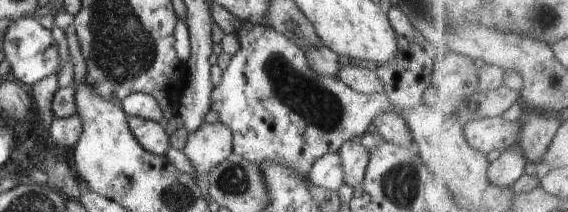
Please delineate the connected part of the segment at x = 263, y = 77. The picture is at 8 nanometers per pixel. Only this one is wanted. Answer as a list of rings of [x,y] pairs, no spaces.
[[[244,22],[237,30],[239,40],[239,50],[231,57],[229,66],[222,72],[221,82],[214,87],[211,93],[211,110],[217,114],[218,121],[228,126],[233,133],[233,153],[237,154],[246,161],[261,165],[265,161],[276,162],[279,165],[285,165],[290,169],[291,175],[306,176],[316,160],[319,160],[324,154],[337,153],[343,146],[343,143],[351,141],[353,137],[360,138],[367,131],[369,124],[383,113],[399,113],[400,110],[389,100],[389,97],[383,93],[363,94],[353,90],[338,78],[322,77],[315,74],[306,59],[304,50],[297,46],[292,40],[289,40],[284,34],[277,32],[269,25],[261,26]]]

